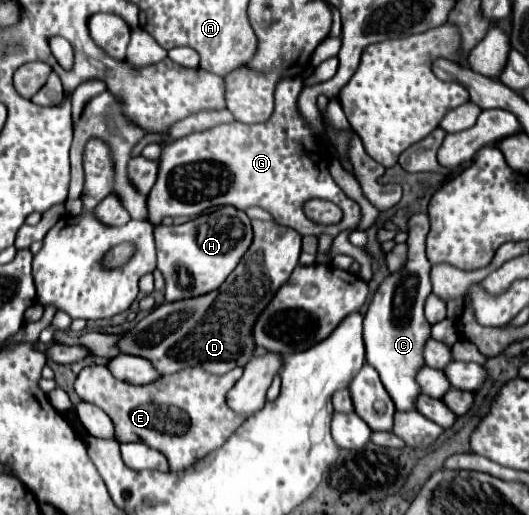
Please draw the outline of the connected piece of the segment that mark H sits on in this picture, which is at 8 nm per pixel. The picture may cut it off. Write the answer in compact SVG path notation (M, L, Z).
M220 207L212 213L202 213L200 217L182 225L156 225L154 239L158 251L158 269L166 277L166 303L216 291L252 245L252 235L248 215L236 207Z

